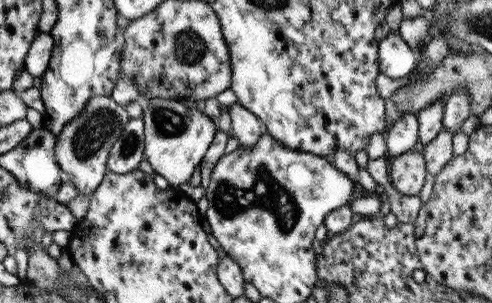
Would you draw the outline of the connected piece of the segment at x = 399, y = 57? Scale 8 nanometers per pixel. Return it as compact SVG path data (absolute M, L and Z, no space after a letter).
M391 32L379 42L377 54L380 72L394 79L409 76L420 56L417 50L410 48L399 32Z

